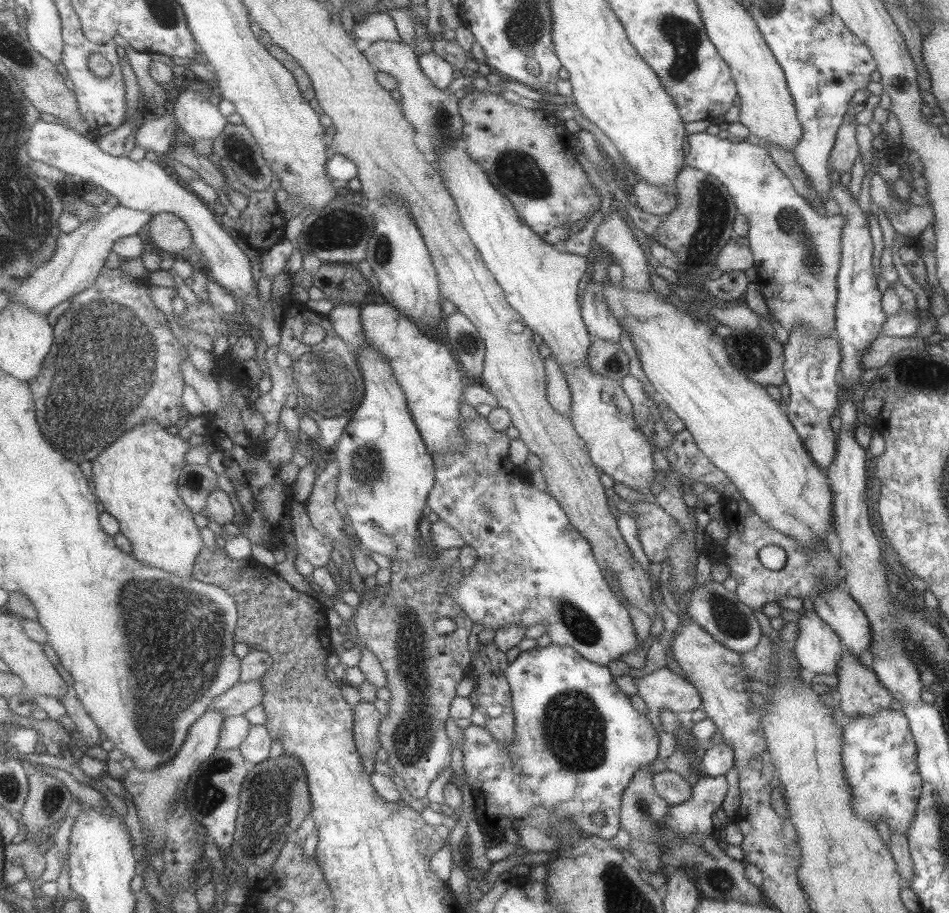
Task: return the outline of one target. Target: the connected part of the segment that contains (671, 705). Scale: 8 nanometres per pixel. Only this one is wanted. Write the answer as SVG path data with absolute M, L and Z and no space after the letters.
M667 668L655 670L643 678L632 678L637 696L647 707L647 718L656 732L661 732L659 713L669 710L692 712L701 709L701 698L695 687Z

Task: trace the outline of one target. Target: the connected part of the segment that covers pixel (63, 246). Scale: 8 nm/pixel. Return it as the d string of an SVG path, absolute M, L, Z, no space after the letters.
M119 204L108 214L77 225L73 232L63 233L59 237L56 255L47 264L35 268L19 290L10 296L10 302L19 302L48 316L61 302L70 301L77 294L93 287L100 272L105 270L103 264L107 264L107 256L114 251L114 244L119 239L139 234L145 224L150 224L153 216L156 214L133 210Z

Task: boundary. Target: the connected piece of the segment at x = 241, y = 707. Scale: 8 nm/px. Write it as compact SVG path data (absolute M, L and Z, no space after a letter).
M261 680L251 682L239 682L225 695L213 700L211 711L223 711L224 716L241 716L255 706L263 704L265 700L265 689Z

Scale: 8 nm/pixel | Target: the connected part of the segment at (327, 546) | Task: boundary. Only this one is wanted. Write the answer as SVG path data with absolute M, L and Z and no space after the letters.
M294 501L292 515L298 523L296 543L298 544L299 561L308 561L314 568L327 566L335 546L328 536L315 528L307 512L306 502Z

